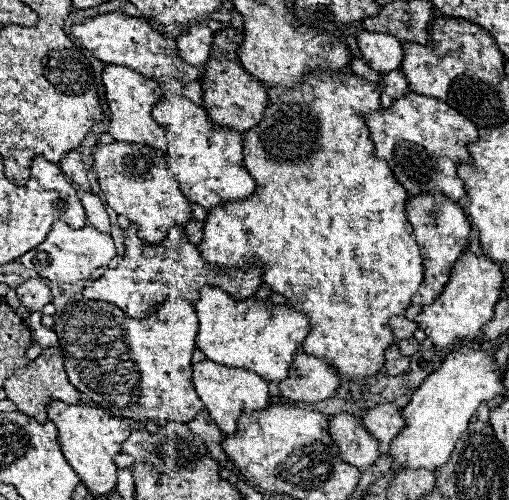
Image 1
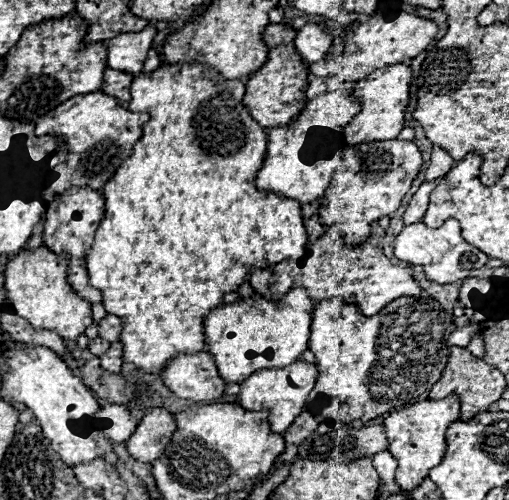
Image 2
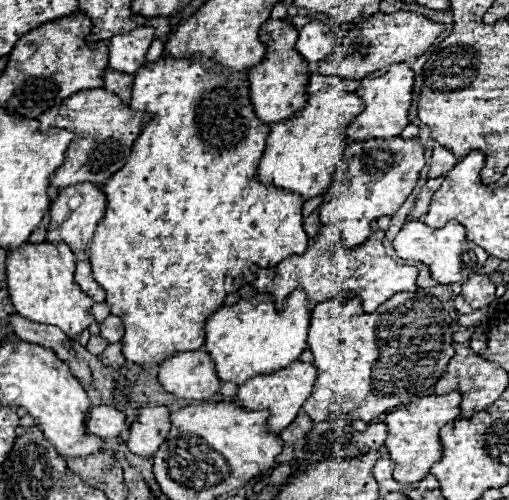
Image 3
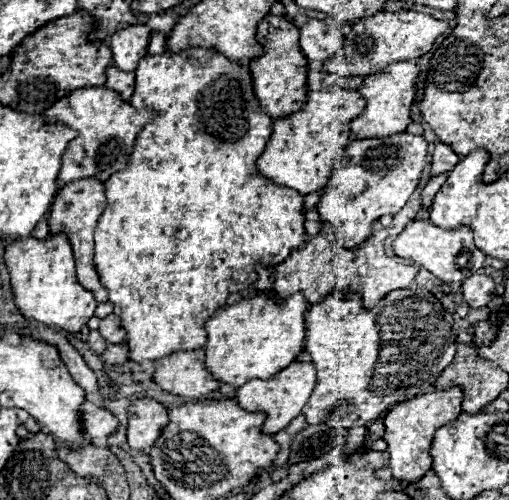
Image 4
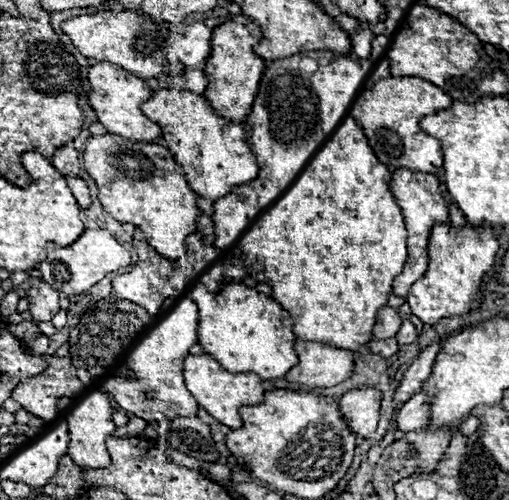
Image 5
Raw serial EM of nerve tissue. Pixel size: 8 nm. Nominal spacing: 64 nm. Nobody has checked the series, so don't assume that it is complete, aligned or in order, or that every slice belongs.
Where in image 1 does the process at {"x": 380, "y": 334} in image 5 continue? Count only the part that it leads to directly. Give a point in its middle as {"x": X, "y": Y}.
{"x": 402, "y": 328}

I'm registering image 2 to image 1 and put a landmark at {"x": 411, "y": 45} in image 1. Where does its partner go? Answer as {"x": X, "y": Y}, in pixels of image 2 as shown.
{"x": 97, "y": 45}

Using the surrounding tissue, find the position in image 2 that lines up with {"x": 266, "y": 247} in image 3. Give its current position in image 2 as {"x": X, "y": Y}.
{"x": 266, "y": 247}

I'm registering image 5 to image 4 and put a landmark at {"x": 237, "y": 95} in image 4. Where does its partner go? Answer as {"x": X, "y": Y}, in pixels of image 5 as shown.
{"x": 280, "y": 103}

